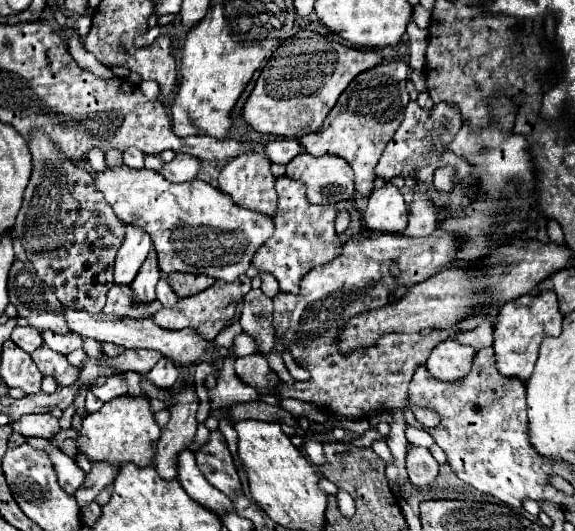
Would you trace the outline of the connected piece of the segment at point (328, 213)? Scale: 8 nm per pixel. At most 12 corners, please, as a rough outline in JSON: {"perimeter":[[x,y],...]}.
{"perimeter":[[276,179],[274,235],[254,265],[272,273],[282,291],[332,261],[362,229],[360,211],[334,229],[336,205],[312,205],[304,185]]}

